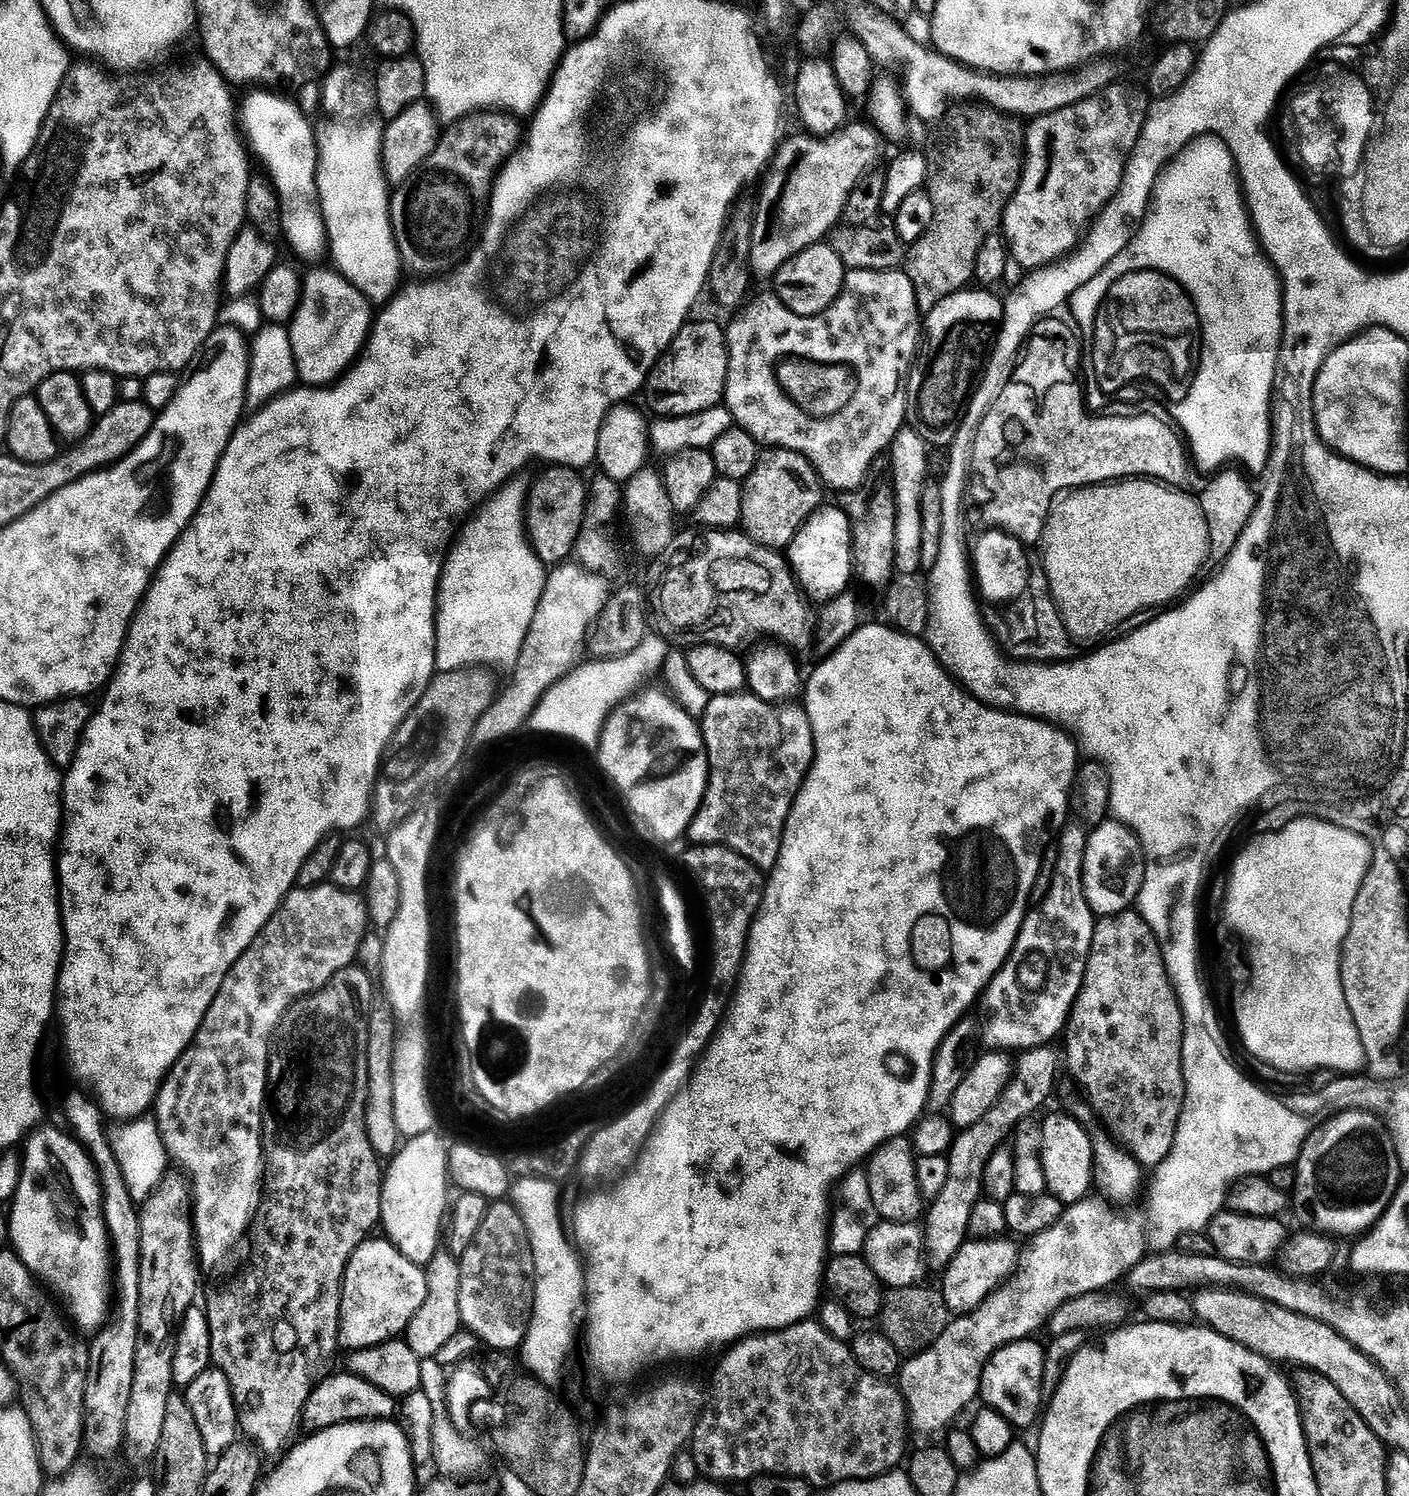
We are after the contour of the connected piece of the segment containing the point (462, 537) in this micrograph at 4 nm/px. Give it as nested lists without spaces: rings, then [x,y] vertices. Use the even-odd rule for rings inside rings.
[[[527,479],[509,480],[461,527],[448,553],[436,598],[436,666],[440,672],[459,672],[461,668],[508,670],[519,657],[538,610],[546,577],[546,566],[528,543],[524,526],[529,487]]]

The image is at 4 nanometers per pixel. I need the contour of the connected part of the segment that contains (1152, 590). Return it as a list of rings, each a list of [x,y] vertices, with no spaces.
[[[1106,480],[1104,484],[1087,486],[1075,494],[1067,495],[1062,498],[1062,502],[1058,502],[1055,512],[1052,512],[1052,525],[1048,528],[1048,533],[1048,568],[1044,574],[1052,588],[1055,588],[1056,599],[1061,600],[1063,617],[1068,619],[1070,634],[1080,636],[1087,642],[1103,641],[1107,632],[1114,631],[1119,624],[1134,619],[1147,608],[1160,610],[1160,600],[1176,596],[1176,592],[1180,592],[1180,588],[1188,584],[1192,572],[1196,572],[1196,568],[1200,568],[1200,560],[1204,560],[1204,548],[1208,548],[1208,528],[1204,528],[1204,516],[1200,516],[1200,508],[1196,508],[1196,504],[1188,500],[1188,496],[1180,496],[1180,492],[1172,492],[1172,488],[1160,488],[1159,484],[1144,484],[1144,480]]]

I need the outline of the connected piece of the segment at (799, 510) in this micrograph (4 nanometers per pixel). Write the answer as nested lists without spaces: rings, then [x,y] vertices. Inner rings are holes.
[[[772,448],[765,451],[756,463],[756,469],[742,484],[744,497],[742,498],[740,524],[743,531],[758,543],[777,550],[787,549],[801,526],[812,517],[810,513],[804,512],[804,504],[808,504],[808,496],[804,496],[806,457],[800,460],[802,454],[796,453],[795,456],[788,456],[789,452],[790,450],[785,448]],[[784,472],[792,476],[792,484],[800,484],[800,492],[788,492],[788,488],[780,488],[780,476],[784,476]],[[784,508],[788,508],[788,512],[784,512]],[[792,508],[796,508],[796,512],[792,512]]]

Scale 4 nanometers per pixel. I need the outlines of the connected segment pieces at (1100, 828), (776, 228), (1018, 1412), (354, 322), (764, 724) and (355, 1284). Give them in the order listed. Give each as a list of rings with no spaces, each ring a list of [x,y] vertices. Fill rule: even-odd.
[[[1109,818],[1092,829],[1084,859],[1084,893],[1097,917],[1127,912],[1137,903],[1145,863],[1144,847],[1128,825]]]
[[[841,130],[827,138],[799,135],[789,135],[781,143],[770,165],[770,174],[762,180],[764,186],[750,231],[757,277],[775,277],[787,260],[799,256],[811,244],[821,243],[843,221],[846,198],[850,198],[850,192],[859,182],[856,164],[864,164],[864,144],[856,140],[856,132]],[[776,192],[780,192],[777,208]]]
[[[1035,1339],[1015,1340],[1012,1344],[1002,1346],[984,1367],[980,1379],[979,1399],[987,1407],[1002,1414],[1006,1422],[1012,1424],[1013,1429],[1028,1428],[1041,1419],[1042,1409],[1046,1404],[1046,1393],[1042,1374],[1044,1373],[1045,1345],[1035,1344]]]
[[[316,268],[303,277],[300,304],[287,329],[297,377],[308,386],[328,386],[339,380],[363,353],[374,323],[369,300],[339,271],[331,271]]]
[[[744,690],[724,696],[713,695],[702,717],[702,735],[704,751],[708,754],[708,785],[700,809],[687,830],[687,839],[692,839],[693,845],[721,844],[742,854],[742,858],[761,870],[775,868],[788,815],[816,758],[808,713],[800,706],[767,704]]]
[[[369,1238],[357,1246],[348,1263],[344,1275],[344,1289],[340,1295],[340,1335],[342,1342],[349,1350],[378,1347],[390,1340],[397,1339],[407,1333],[408,1324],[418,1314],[422,1302],[426,1302],[428,1293],[428,1278],[425,1269],[415,1264],[400,1253],[392,1241],[387,1238]]]

